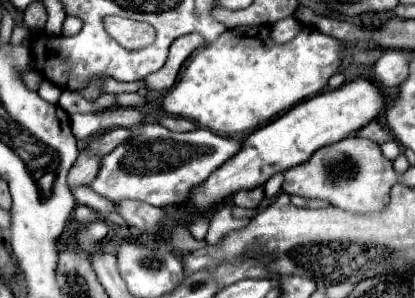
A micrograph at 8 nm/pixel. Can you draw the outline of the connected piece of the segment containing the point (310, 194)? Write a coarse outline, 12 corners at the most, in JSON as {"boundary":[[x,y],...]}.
{"boundary":[[328,144],[284,172],[282,192],[378,212],[398,182],[380,144]]}

